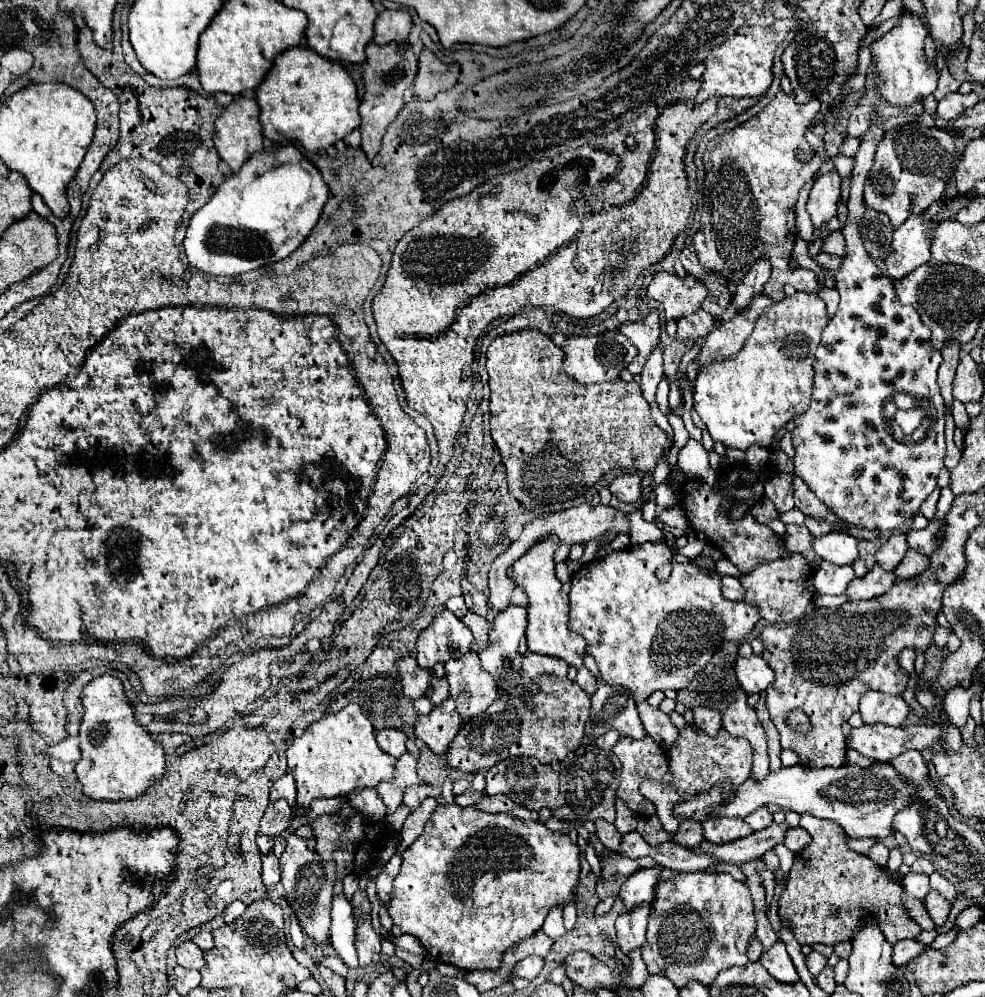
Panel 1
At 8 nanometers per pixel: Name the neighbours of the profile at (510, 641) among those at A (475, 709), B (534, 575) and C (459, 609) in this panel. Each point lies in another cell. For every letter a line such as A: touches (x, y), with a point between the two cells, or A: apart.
A: touches (484, 668)
B: touches (526, 622)
C: apart

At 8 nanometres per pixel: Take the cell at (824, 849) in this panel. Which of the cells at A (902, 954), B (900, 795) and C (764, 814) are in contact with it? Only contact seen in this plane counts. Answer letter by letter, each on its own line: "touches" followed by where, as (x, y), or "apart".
A: touches (904, 939)
B: touches (826, 819)
C: apart

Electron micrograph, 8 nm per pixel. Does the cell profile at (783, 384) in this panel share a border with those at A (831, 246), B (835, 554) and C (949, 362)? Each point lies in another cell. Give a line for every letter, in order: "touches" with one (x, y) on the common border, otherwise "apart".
A: apart
B: apart
C: apart

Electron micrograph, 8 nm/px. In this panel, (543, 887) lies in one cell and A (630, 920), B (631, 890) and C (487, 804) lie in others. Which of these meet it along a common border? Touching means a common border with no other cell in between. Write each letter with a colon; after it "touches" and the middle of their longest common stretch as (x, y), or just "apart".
A: apart
B: apart
C: touches (505, 813)

